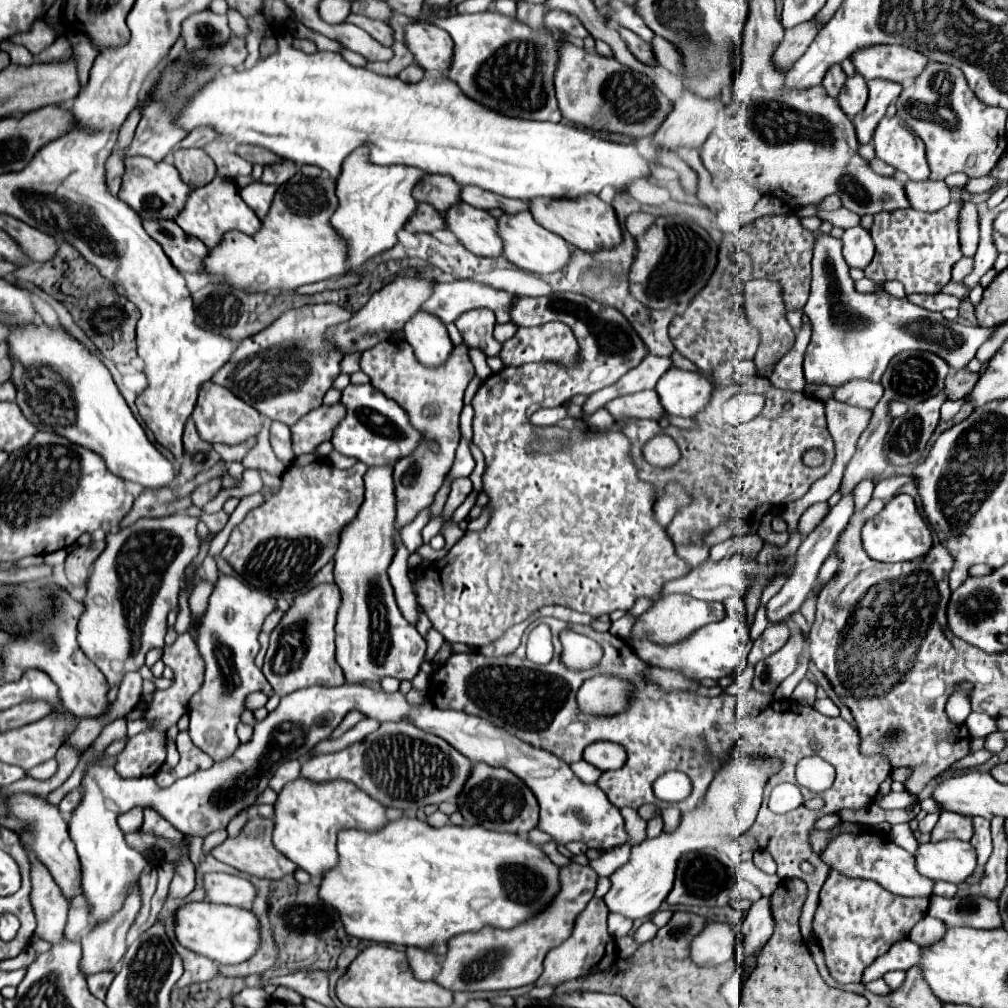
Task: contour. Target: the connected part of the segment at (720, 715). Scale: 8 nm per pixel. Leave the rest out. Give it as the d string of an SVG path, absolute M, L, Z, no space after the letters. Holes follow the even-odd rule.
M542 617L538 621L534 621L526 629L520 647L506 657L486 657L482 653L452 653L448 661L432 673L428 699L440 709L456 709L468 715L488 719L496 727L510 731L512 735L534 747L554 753L566 763L581 760L584 747L594 741L616 741L624 745L628 751L628 759L624 766L617 771L604 771L596 781L596 785L606 793L606 797L618 809L622 807L638 809L644 803L656 803L660 809L666 809L668 803L660 801L652 791L652 783L658 779L658 775L666 771L682 771L690 777L692 783L690 795L674 805L680 811L692 809L708 789L708 783L712 781L714 773L730 757L732 747L738 743L748 755L780 757L784 761L784 767L766 785L766 799L762 803L756 823L746 835L756 837L760 847L772 853L774 861L778 863L780 879L796 877L806 883L808 895L800 913L800 931L804 933L804 937L812 937L810 929L812 915L818 907L818 893L826 881L830 867L820 861L818 853L812 851L808 843L808 833L814 827L814 821L820 819L822 815L838 813L844 807L860 809L872 803L880 783L890 777L892 763L888 763L884 755L862 755L858 731L850 727L842 717L826 717L818 713L814 707L800 705L796 701L774 701L758 717L744 717L744 715L740 717L736 715L738 699L728 693L722 693L718 697L698 697L694 693L664 693L654 685L638 683L626 711L602 717L582 713L576 703L576 693L586 677L596 677L606 673L638 681L644 671L644 661L634 653L634 649L628 643L624 643L624 639L620 641L610 633L598 633L592 627L578 625L578 633L584 633L602 645L604 657L592 671L582 671L582 673L568 671L558 659L560 657L558 633L570 625L554 617ZM538 621L546 623L552 629L554 647L558 647L556 657L548 665L534 665L526 659L524 653L526 637ZM810 755L822 757L836 769L836 781L828 791L812 793L808 789L802 789L804 799L820 797L824 799L824 807L820 811L798 807L796 811L784 815L772 813L768 809L770 789L774 789L778 783L784 781L796 783L794 767L800 759ZM804 859L814 865L812 873L804 873L800 869L800 863Z

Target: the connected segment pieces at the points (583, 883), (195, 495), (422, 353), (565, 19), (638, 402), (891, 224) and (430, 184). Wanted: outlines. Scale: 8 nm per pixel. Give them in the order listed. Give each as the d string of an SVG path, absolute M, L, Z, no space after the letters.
M570 863L560 867L560 895L556 895L556 899L552 899L552 907L548 907L544 915L536 915L532 923L520 923L520 927L512 927L512 931L484 927L484 931L456 935L456 939L448 943L448 951L444 955L420 951L420 947L408 947L408 965L416 979L436 981L450 991L500 991L530 985L540 977L546 953L570 937L578 913L582 913L594 897L596 881L598 875L588 865L582 867Z
M214 479L214 481L210 481L210 483L206 483L206 485L200 485L200 487L196 487L194 491L192 491L192 505L196 505L196 507L204 507L208 501L212 501L216 495L218 495L218 491L222 489L222 481L220 479Z
M416 311L416 315L404 325L404 339L414 347L416 357L426 367L438 367L452 351L446 325L426 311Z
M558 9L548 11L548 15L544 19L544 25L546 27L556 27L570 37L580 37L580 39L588 37L588 29L580 23L580 19L576 19L576 15L568 15L568 13L558 11Z
M654 389L612 399L610 403L606 403L606 409L614 417L614 421L624 419L624 417L640 417L640 419L658 421L664 413L660 399L658 399L658 393Z
M952 201L948 207L936 213L920 213L914 209L878 213L870 235L876 243L876 255L864 269L864 275L878 285L886 281L900 281L910 293L940 293L940 289L950 281L954 263L962 257L958 243L958 211L960 203Z
M426 175L412 193L418 203L428 203L436 211L446 213L448 207L460 201L460 185L446 175Z

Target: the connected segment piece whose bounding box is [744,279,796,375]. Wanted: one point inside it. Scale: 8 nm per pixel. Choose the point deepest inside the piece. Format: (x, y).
(763, 302)

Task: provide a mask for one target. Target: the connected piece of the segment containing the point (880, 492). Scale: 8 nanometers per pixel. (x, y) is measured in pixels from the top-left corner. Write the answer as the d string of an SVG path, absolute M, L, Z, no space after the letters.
M892 475L892 477L886 477L882 481L876 483L874 487L874 497L892 497L898 493L898 489L908 483L908 477L906 475Z

